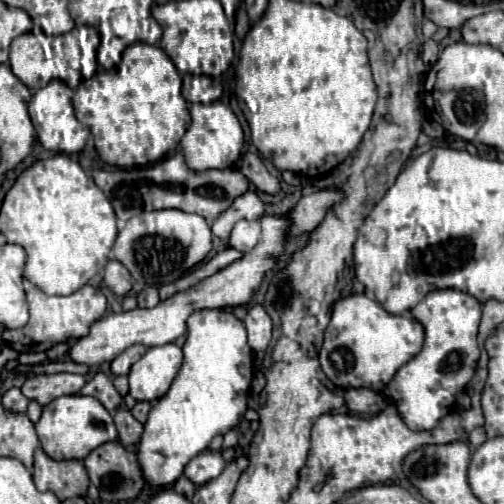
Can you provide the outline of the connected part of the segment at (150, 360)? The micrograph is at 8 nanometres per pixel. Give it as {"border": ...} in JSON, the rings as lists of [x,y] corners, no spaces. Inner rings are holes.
{"border":[[[174,343],[150,347],[128,373],[130,395],[136,401],[160,399],[182,365],[182,349]]]}

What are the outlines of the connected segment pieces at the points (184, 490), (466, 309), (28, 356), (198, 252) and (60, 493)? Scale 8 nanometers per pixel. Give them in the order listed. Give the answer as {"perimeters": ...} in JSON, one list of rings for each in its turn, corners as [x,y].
{"perimeters":[[[[182,475],[182,477],[174,483],[174,491],[176,491],[176,493],[182,493],[186,499],[192,499],[196,487],[194,487],[194,483],[192,483],[188,477]]],[[[440,289],[428,293],[414,309],[412,317],[422,323],[426,339],[422,351],[408,361],[390,383],[390,393],[394,397],[400,419],[412,431],[432,431],[440,421],[454,409],[456,395],[464,391],[470,383],[480,349],[478,349],[478,327],[480,327],[480,309],[476,297],[460,293],[454,289]]],[[[31,351],[19,354],[19,363],[28,366],[41,364],[47,360],[45,352],[32,353]]],[[[162,209],[132,217],[118,233],[112,253],[122,265],[126,265],[126,269],[130,269],[138,283],[160,287],[176,281],[178,277],[184,277],[210,253],[210,249],[212,231],[204,217],[180,209]]],[[[38,449],[34,455],[32,477],[40,491],[52,491],[60,501],[70,497],[84,497],[90,485],[82,461],[56,461],[50,459],[42,449]]]]}

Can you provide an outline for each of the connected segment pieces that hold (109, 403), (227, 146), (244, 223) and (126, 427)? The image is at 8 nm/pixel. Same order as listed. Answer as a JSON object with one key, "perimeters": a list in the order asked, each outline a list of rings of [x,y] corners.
{"perimeters":[[[[96,373],[84,387],[82,387],[82,395],[90,395],[94,399],[98,399],[108,411],[114,411],[120,403],[122,397],[116,391],[112,379],[106,373]]],[[[214,101],[210,105],[198,105],[194,103],[190,107],[192,123],[186,135],[182,137],[182,153],[186,159],[186,165],[194,171],[206,171],[206,169],[236,169],[242,159],[242,147],[244,147],[244,133],[240,127],[238,117],[230,107],[226,107],[220,101]]],[[[242,219],[234,225],[234,229],[230,233],[230,247],[238,249],[238,251],[250,251],[260,241],[260,233],[262,233],[262,229],[260,229],[258,219],[254,219],[254,221]]],[[[118,409],[114,415],[114,423],[122,445],[136,445],[140,441],[144,427],[134,419],[134,415],[128,409]]]]}

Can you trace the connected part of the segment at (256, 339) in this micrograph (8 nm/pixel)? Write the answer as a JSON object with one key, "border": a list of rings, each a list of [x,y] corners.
{"border":[[[252,305],[244,317],[248,341],[254,351],[266,351],[272,337],[272,321],[262,305]]]}

